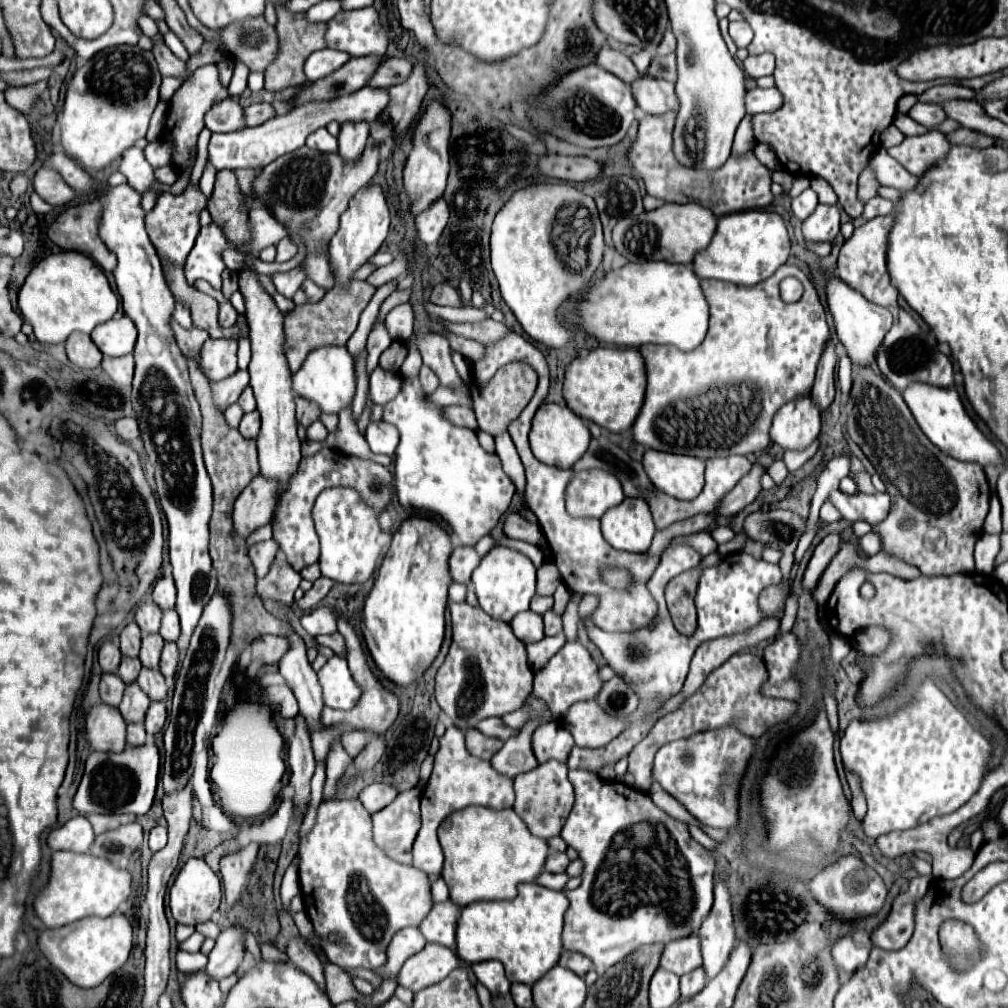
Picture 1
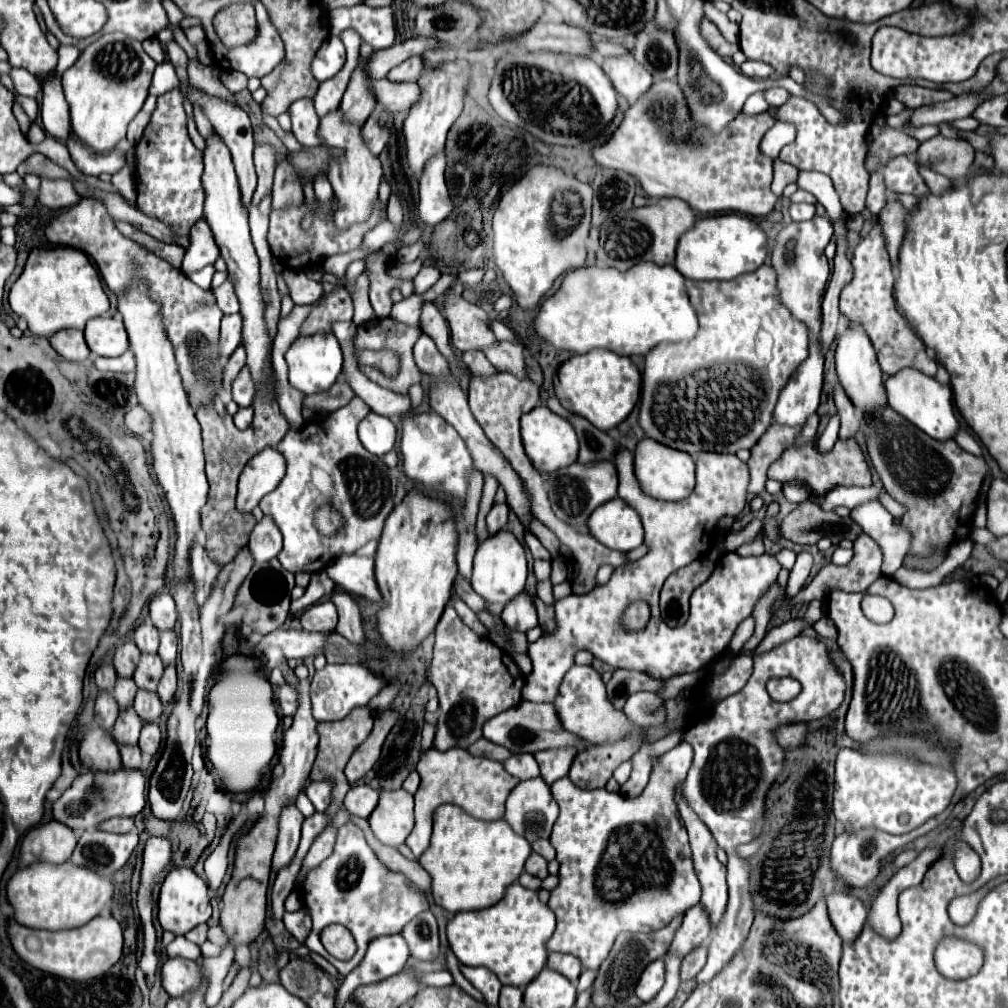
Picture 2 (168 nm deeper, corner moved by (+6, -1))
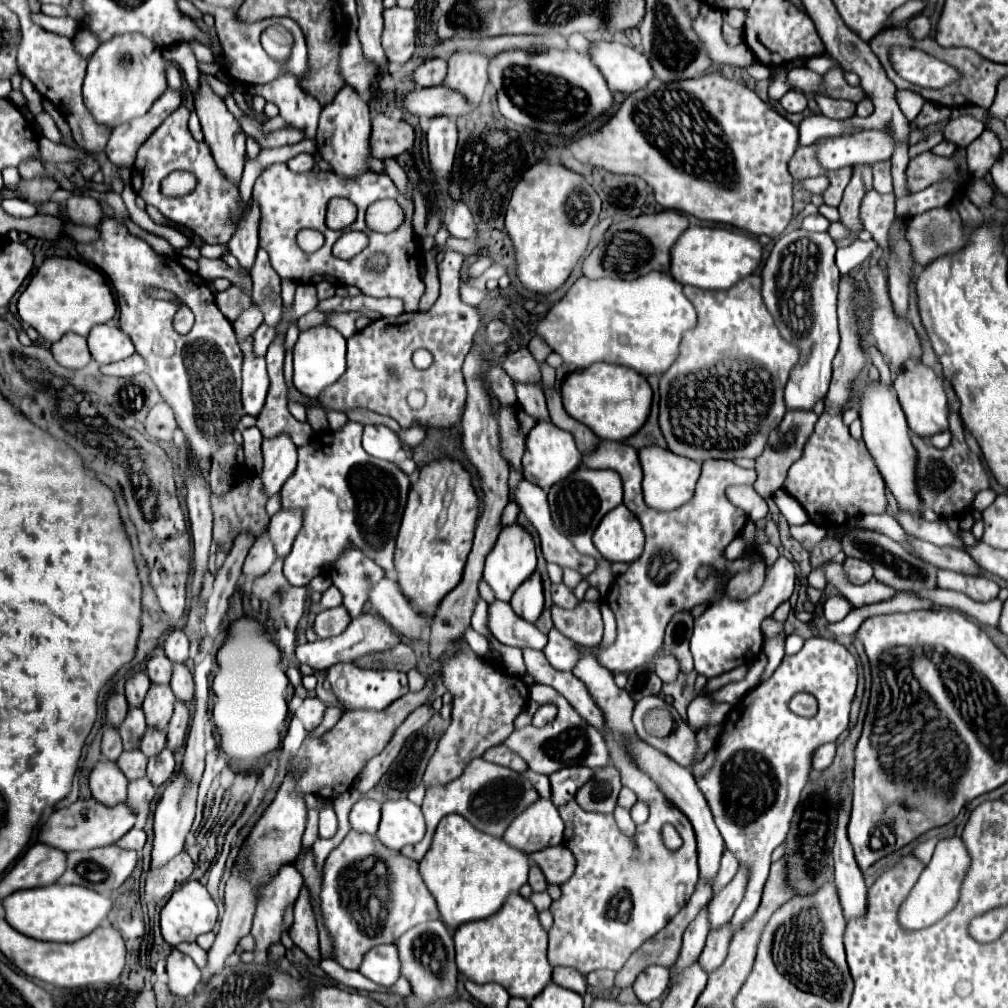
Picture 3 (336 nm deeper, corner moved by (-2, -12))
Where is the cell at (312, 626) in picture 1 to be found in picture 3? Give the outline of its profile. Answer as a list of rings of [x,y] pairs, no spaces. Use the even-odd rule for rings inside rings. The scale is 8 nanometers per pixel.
[[[337,606],[331,610],[319,612],[315,618],[313,630],[315,630],[317,638],[331,638],[335,634],[341,634],[349,622],[351,622],[351,618],[349,618],[347,610],[343,606]]]

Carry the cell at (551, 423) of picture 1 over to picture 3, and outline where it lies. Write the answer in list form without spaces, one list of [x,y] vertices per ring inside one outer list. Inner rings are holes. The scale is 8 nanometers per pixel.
[[[539,420],[533,426],[533,430],[527,434],[527,448],[523,456],[523,478],[529,480],[531,484],[537,484],[543,490],[549,490],[553,484],[567,478],[571,472],[575,472],[581,462],[583,462],[583,456],[577,450],[577,444],[571,432],[563,432],[561,428],[555,428],[555,424],[547,420]]]

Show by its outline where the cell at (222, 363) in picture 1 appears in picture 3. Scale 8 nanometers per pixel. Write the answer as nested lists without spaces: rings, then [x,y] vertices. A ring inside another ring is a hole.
[[[253,304],[249,310],[245,310],[245,312],[233,322],[237,340],[245,340],[247,336],[253,336],[253,332],[261,326],[261,322],[263,322],[263,314],[261,314],[259,308]]]

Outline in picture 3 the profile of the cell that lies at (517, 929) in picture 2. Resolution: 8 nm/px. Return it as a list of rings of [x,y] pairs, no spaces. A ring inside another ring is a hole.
[[[511,894],[503,908],[487,920],[461,924],[455,932],[457,968],[471,982],[497,982],[511,996],[531,1002],[551,982],[551,964],[547,962],[547,932],[539,922],[535,906],[521,894]]]

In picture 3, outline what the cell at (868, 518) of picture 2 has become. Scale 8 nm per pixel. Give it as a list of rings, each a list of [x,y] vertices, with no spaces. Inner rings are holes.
[[[907,538],[909,542],[909,550],[911,554],[923,558],[925,562],[937,564],[939,568],[947,568],[947,570],[955,570],[955,572],[963,572],[963,574],[979,574],[979,566],[977,562],[963,550],[957,548],[939,548],[933,546],[931,542],[919,540],[919,538]]]

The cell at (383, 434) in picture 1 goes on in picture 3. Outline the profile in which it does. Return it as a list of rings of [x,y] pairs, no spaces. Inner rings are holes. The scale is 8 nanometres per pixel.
[[[365,426],[363,448],[379,460],[395,462],[397,452],[401,450],[401,438],[387,426]]]

